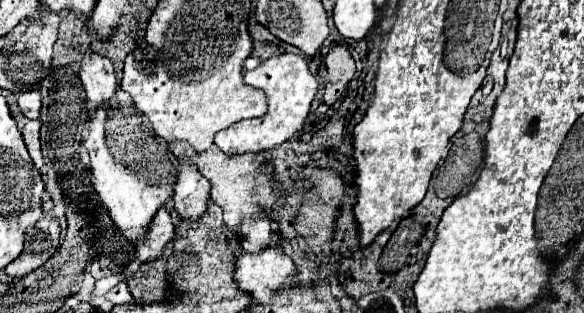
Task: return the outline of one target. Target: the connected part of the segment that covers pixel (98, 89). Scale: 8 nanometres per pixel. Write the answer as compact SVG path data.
M86 52L82 56L82 68L80 68L80 80L86 88L88 104L96 106L100 102L106 102L116 92L116 76L114 66L106 56L100 56L96 52Z

